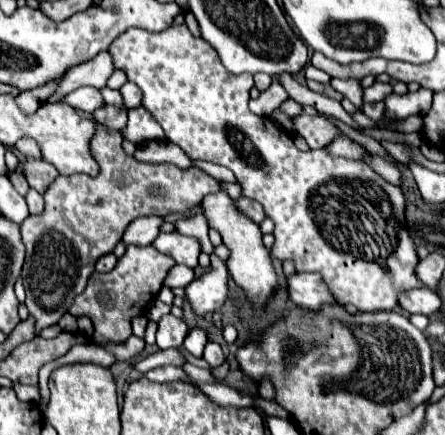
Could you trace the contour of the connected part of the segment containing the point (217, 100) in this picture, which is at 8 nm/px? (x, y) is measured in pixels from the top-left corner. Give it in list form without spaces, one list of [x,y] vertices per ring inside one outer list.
[[[177,25],[177,27],[171,27],[171,29],[165,29],[161,33],[147,33],[143,29],[129,29],[127,33],[123,33],[117,41],[111,43],[109,47],[111,55],[115,57],[115,67],[117,69],[123,69],[127,73],[127,79],[135,85],[139,85],[139,89],[143,91],[143,107],[155,117],[155,121],[163,127],[165,131],[165,137],[179,145],[189,159],[203,159],[203,161],[211,161],[211,163],[219,163],[227,169],[231,169],[237,177],[237,181],[241,183],[243,187],[243,195],[249,197],[249,199],[255,199],[263,205],[265,213],[269,219],[273,219],[275,223],[275,245],[271,249],[271,253],[275,253],[275,257],[279,261],[293,261],[295,269],[297,271],[317,271],[325,277],[325,283],[327,287],[331,289],[331,293],[335,293],[335,297],[339,297],[339,301],[345,303],[353,303],[359,311],[395,311],[397,305],[399,305],[399,295],[403,291],[411,291],[411,289],[419,289],[419,287],[425,287],[423,281],[417,281],[415,279],[415,263],[419,261],[417,253],[415,253],[415,243],[409,235],[409,229],[407,229],[407,219],[405,219],[405,195],[399,187],[387,183],[381,175],[377,175],[369,165],[361,163],[361,161],[347,161],[343,157],[331,157],[327,155],[323,149],[317,149],[317,151],[299,151],[291,139],[291,135],[275,125],[273,119],[269,117],[261,117],[261,115],[255,115],[251,113],[251,109],[247,107],[249,103],[249,91],[253,87],[253,75],[251,73],[239,73],[239,75],[233,75],[233,73],[227,73],[227,69],[223,67],[223,63],[219,61],[219,55],[217,51],[203,39],[203,37],[193,37],[191,31],[187,29],[187,25]]]

